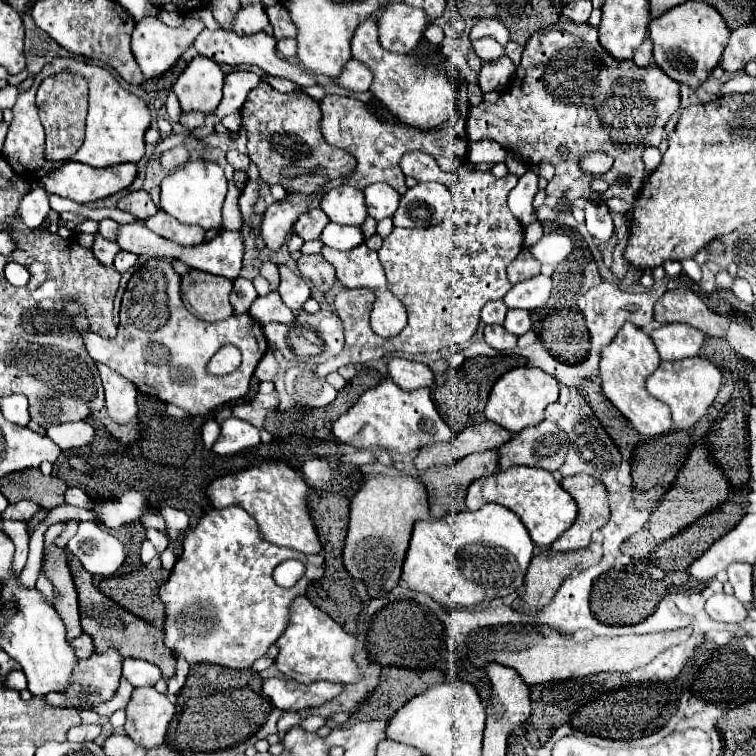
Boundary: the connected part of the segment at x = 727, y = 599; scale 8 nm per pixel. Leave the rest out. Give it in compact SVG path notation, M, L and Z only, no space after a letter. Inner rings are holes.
M713 594L705 604L707 614L717 622L743 622L747 618L745 606L731 594Z

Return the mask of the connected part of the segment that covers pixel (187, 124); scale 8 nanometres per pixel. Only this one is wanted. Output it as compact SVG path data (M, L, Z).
M189 112L189 114L181 114L181 126L183 128L187 128L187 130L195 130L195 128L199 128L199 126L203 126L203 122L205 122L205 114L201 114L201 112Z

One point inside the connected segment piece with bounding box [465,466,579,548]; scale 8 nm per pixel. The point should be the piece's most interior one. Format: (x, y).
(544, 507)

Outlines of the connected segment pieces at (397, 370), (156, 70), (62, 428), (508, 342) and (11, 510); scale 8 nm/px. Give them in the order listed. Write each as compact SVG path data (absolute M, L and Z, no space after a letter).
M389 358L387 364L389 378L401 388L401 390L417 390L423 386L431 386L433 372L427 364L405 360L405 358Z
M143 18L141 22L135 24L133 30L133 40L131 40L131 50L135 54L135 60L139 62L143 76L145 78L157 78L165 74L173 64L181 58L181 54L193 44L195 36L203 30L203 24L197 18L185 18L181 28L169 28L163 24L159 18Z
M71 422L71 424L59 424L51 426L47 430L47 436L61 448L61 450L75 450L83 444L89 444L93 440L93 426L89 422Z
M485 326L485 342L495 350L509 350L517 346L517 336L509 334L503 326Z
M21 500L21 502L15 502L15 504L9 504L7 510L1 514L1 520L21 520L21 522L27 522L31 520L33 516L37 516L41 508L29 500Z

